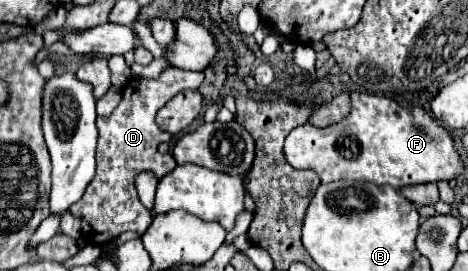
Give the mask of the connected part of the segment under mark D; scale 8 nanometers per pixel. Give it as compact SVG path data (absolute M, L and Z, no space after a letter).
M175 67L163 71L159 79L131 79L123 87L123 99L119 107L109 117L97 117L97 173L89 183L83 199L73 203L73 207L69 209L75 217L81 219L81 233L85 239L89 239L95 245L107 245L125 231L145 233L153 215L139 201L135 177L141 171L149 171L157 179L163 179L167 171L173 171L173 161L169 161L169 155L159 155L157 151L157 147L161 143L169 143L173 135L155 127L155 115L181 89L197 89L201 81L203 73L183 71Z

